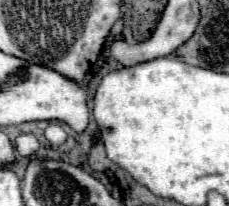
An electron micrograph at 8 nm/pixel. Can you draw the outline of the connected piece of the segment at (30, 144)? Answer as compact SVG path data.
M22 134L18 136L16 140L16 150L22 154L22 156L32 156L38 148L38 140L34 134Z

